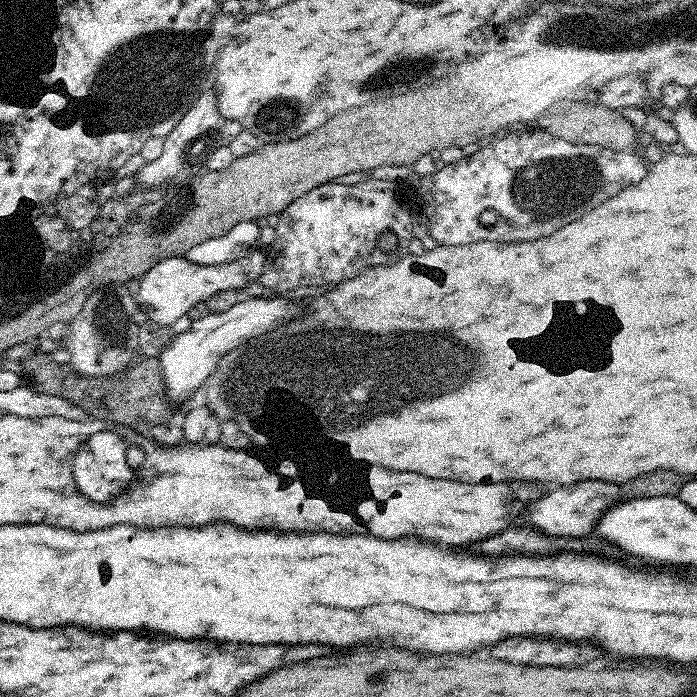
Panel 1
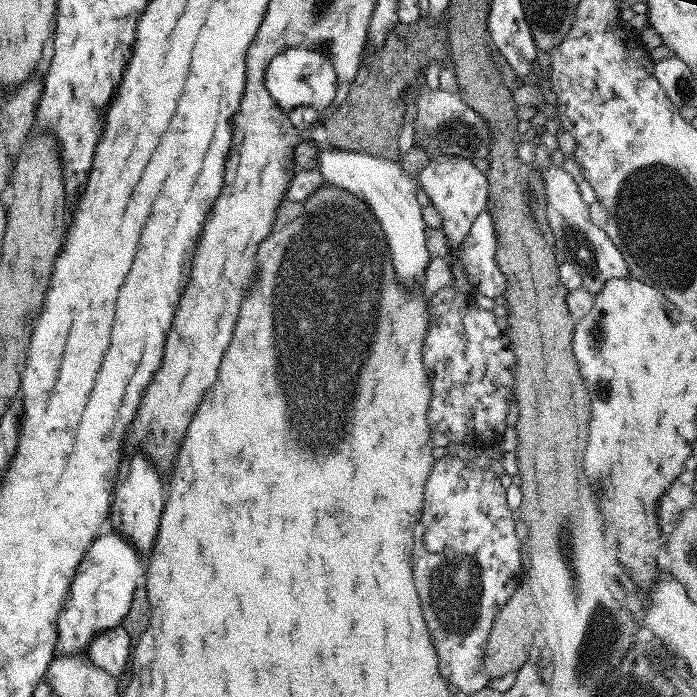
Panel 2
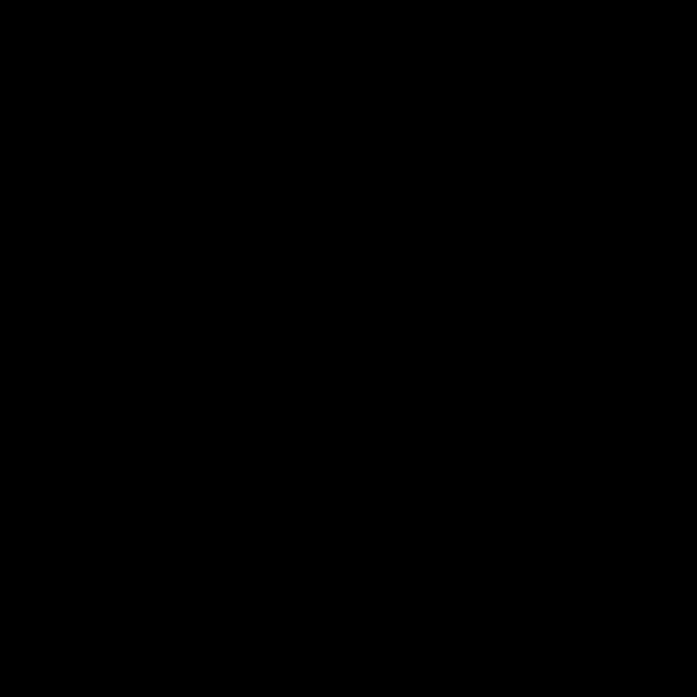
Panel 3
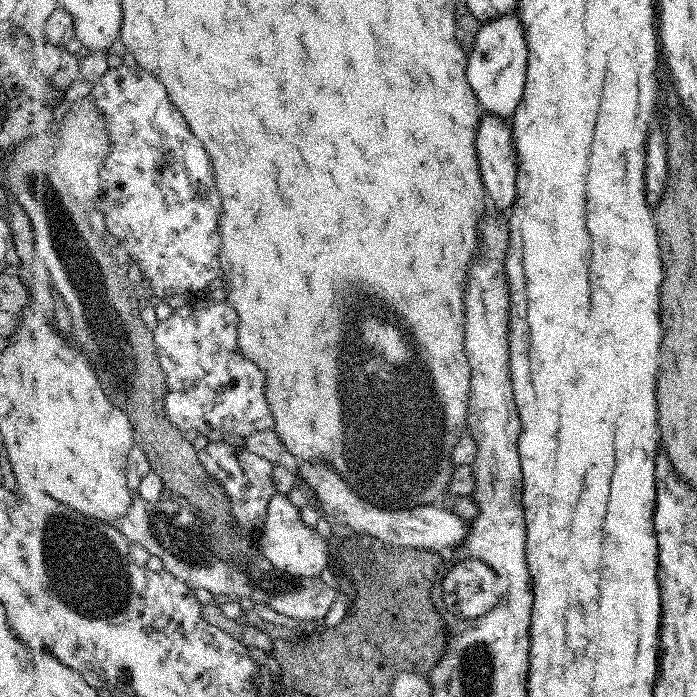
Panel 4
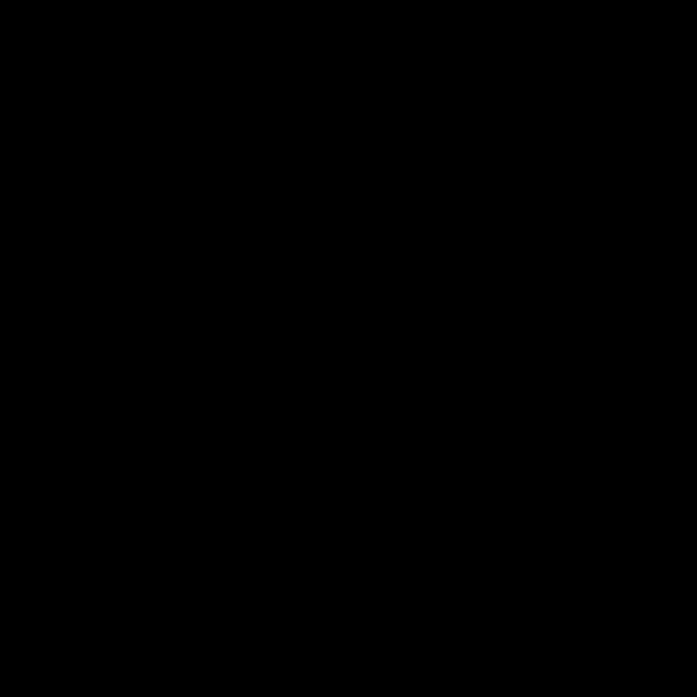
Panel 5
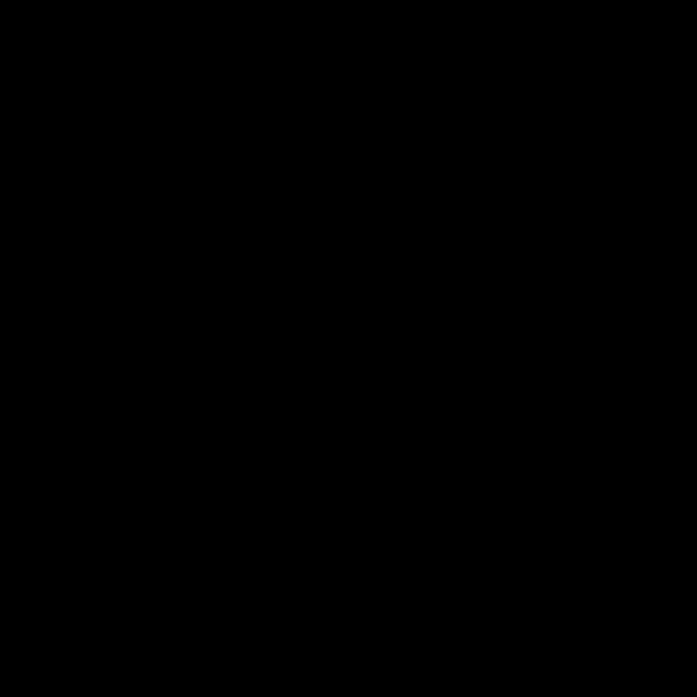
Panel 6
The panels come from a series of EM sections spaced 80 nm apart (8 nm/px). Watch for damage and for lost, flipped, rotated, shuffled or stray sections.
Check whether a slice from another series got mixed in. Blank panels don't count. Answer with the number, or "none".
none

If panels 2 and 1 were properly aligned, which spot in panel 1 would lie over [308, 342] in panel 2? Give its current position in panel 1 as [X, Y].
[353, 389]

